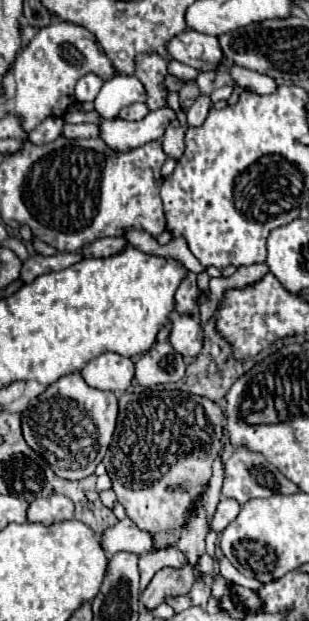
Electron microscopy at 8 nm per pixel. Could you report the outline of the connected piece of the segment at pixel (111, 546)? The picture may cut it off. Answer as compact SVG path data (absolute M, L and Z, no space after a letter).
M127 517L117 521L111 529L105 529L103 533L99 533L97 541L99 545L103 545L103 551L107 555L117 551L131 551L139 555L139 553L147 553L153 545L151 533L137 529L137 525Z

